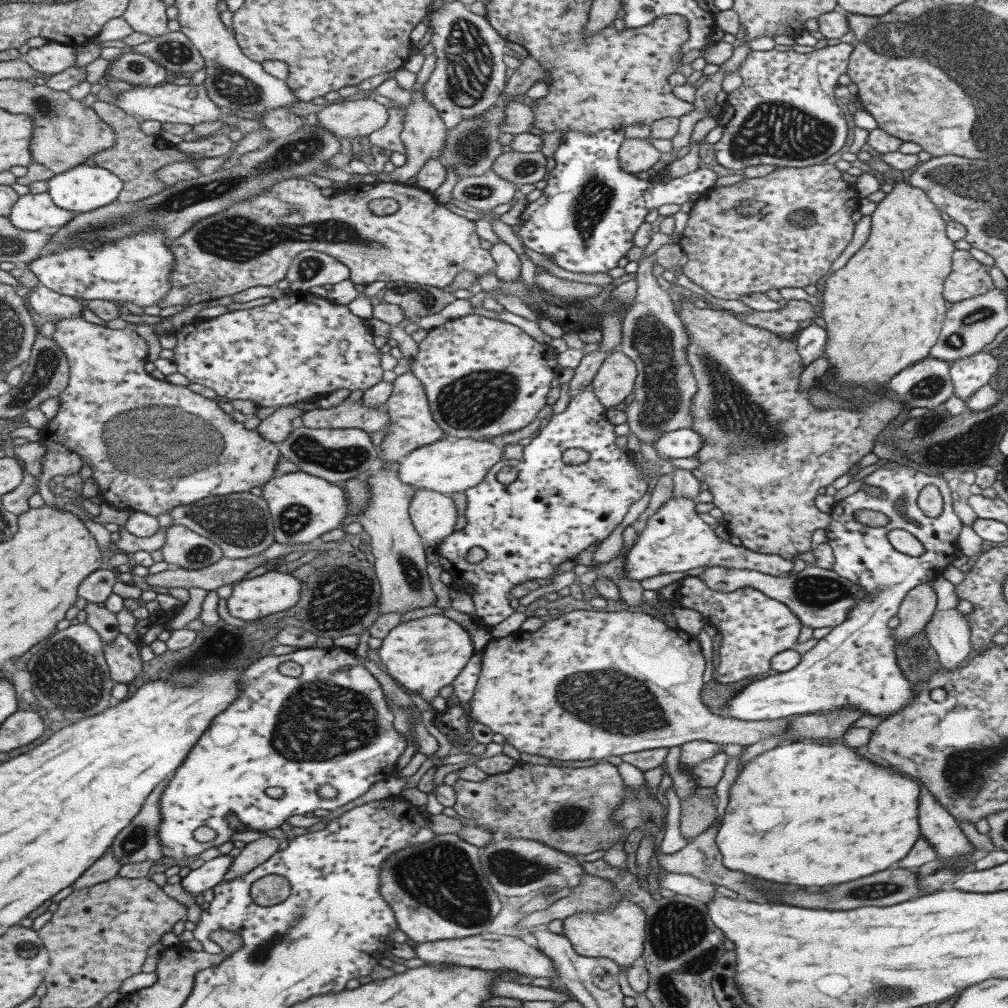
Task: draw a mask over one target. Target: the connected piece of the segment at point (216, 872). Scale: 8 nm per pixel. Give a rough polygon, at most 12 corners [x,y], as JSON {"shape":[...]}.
{"shape":[[230,855],[211,858],[180,883],[192,895],[213,888],[233,863]]}

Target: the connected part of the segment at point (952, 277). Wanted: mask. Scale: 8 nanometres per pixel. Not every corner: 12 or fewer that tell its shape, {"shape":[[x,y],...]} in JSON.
{"shape":[[955,249],[943,297],[955,303],[994,289],[989,269]]}

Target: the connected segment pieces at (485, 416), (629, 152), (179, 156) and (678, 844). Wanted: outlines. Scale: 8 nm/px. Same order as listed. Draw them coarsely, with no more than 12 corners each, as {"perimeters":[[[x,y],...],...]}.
{"perimeters":[[[475,314],[431,329],[410,370],[450,437],[536,422],[552,345]],[[651,138],[625,139],[622,170],[638,174],[660,161]],[[116,105],[93,110],[116,131],[116,145],[96,165],[122,179],[118,203],[162,191],[157,172],[174,162],[199,163]],[[673,787],[668,800],[667,829],[660,851],[672,854],[688,841],[680,834],[681,799]]]}

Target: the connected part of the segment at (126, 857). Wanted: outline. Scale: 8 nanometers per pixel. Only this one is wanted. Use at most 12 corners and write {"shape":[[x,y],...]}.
{"shape":[[174,773],[155,786],[111,844],[122,865],[163,857],[159,798]]}

